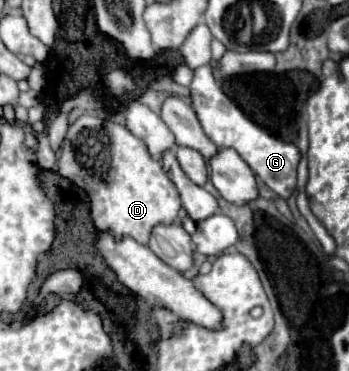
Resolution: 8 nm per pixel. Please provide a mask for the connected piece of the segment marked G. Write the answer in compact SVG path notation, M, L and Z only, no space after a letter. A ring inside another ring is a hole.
M210 65L198 67L194 71L194 79L190 85L192 91L192 107L204 127L204 133L218 145L218 147L232 147L248 165L250 169L282 199L288 199L296 189L296 169L300 163L300 149L294 143L282 141L264 129L260 129L252 119L229 98L218 81L212 75Z

